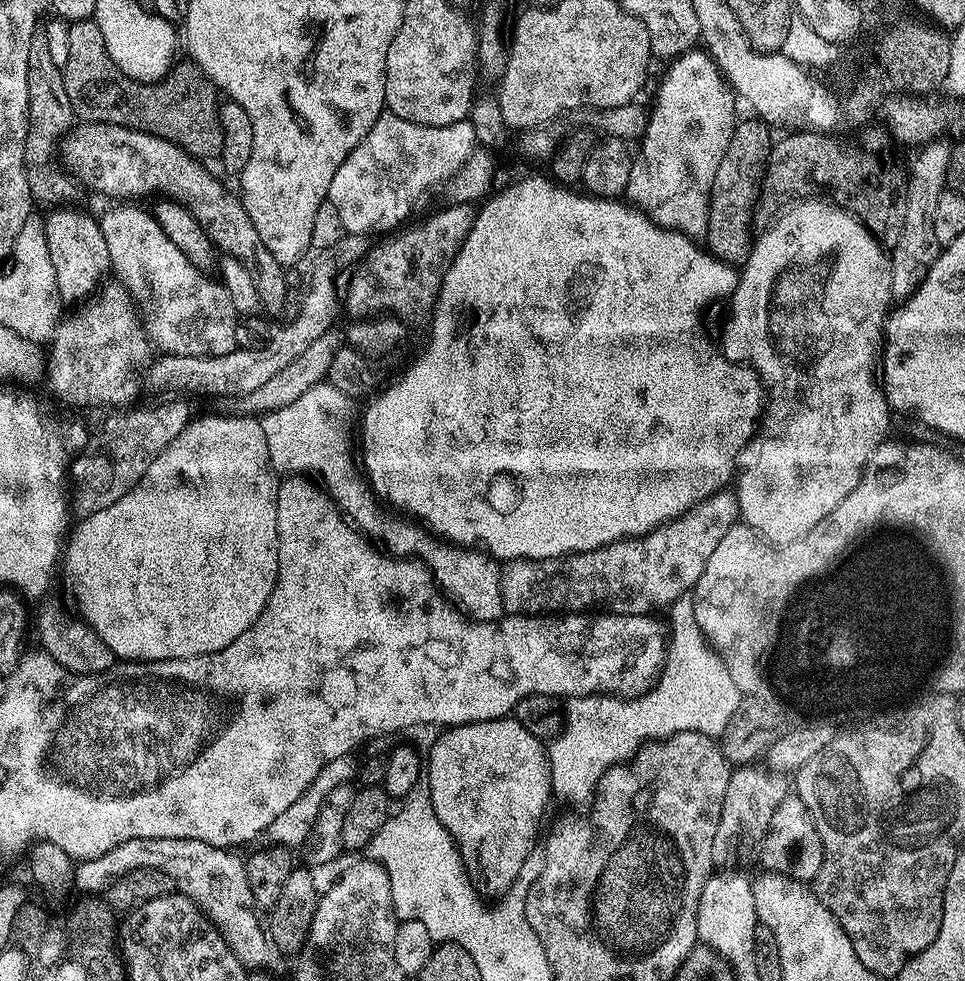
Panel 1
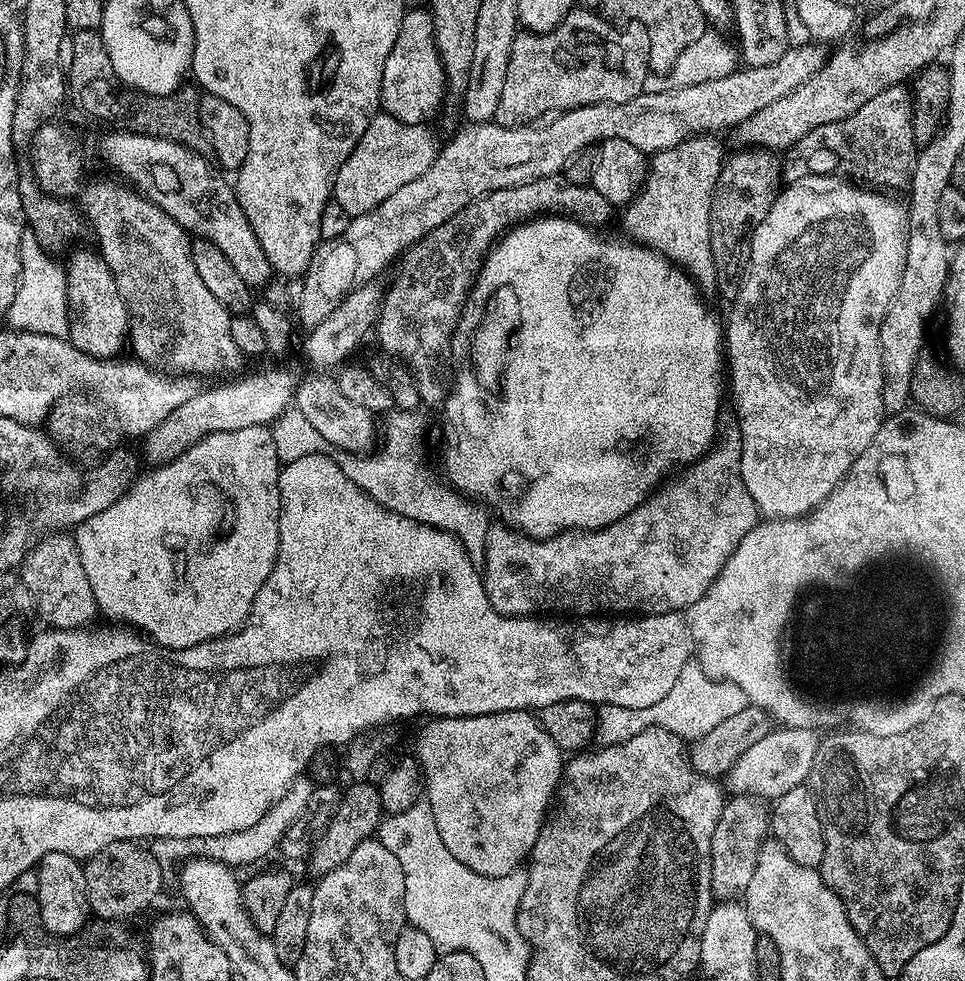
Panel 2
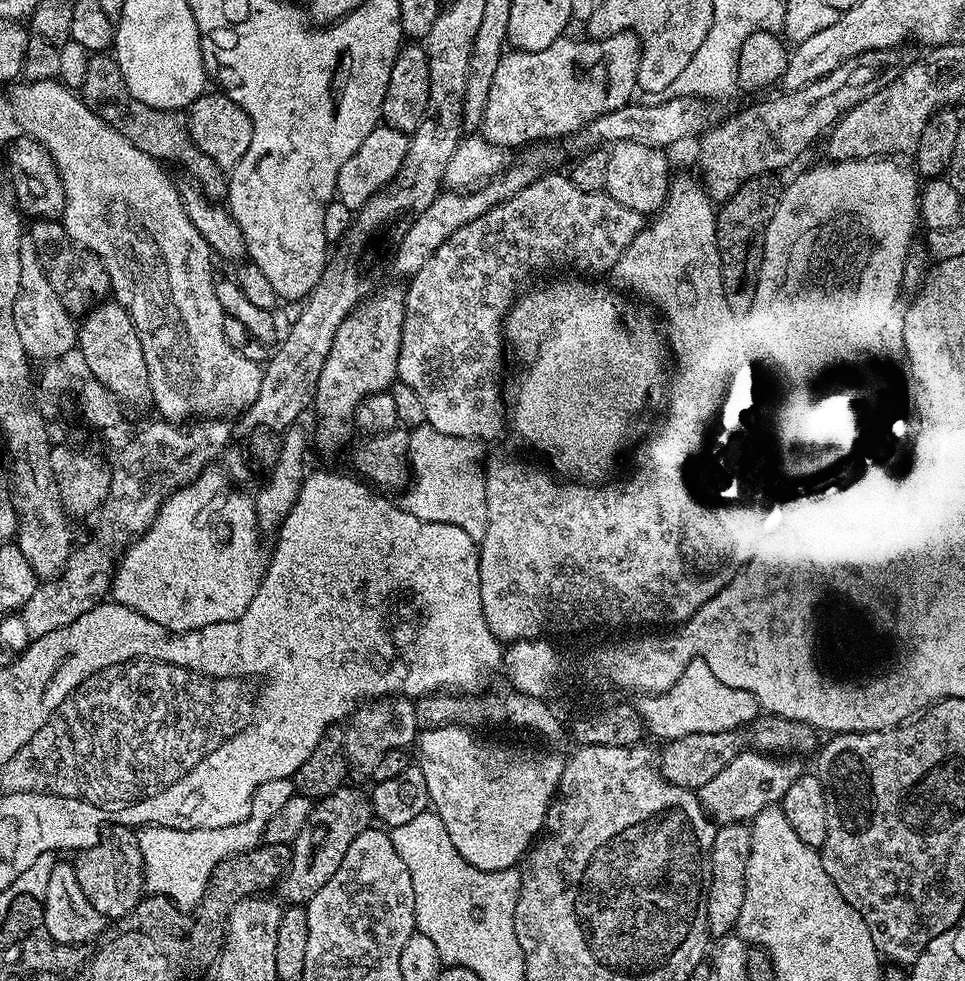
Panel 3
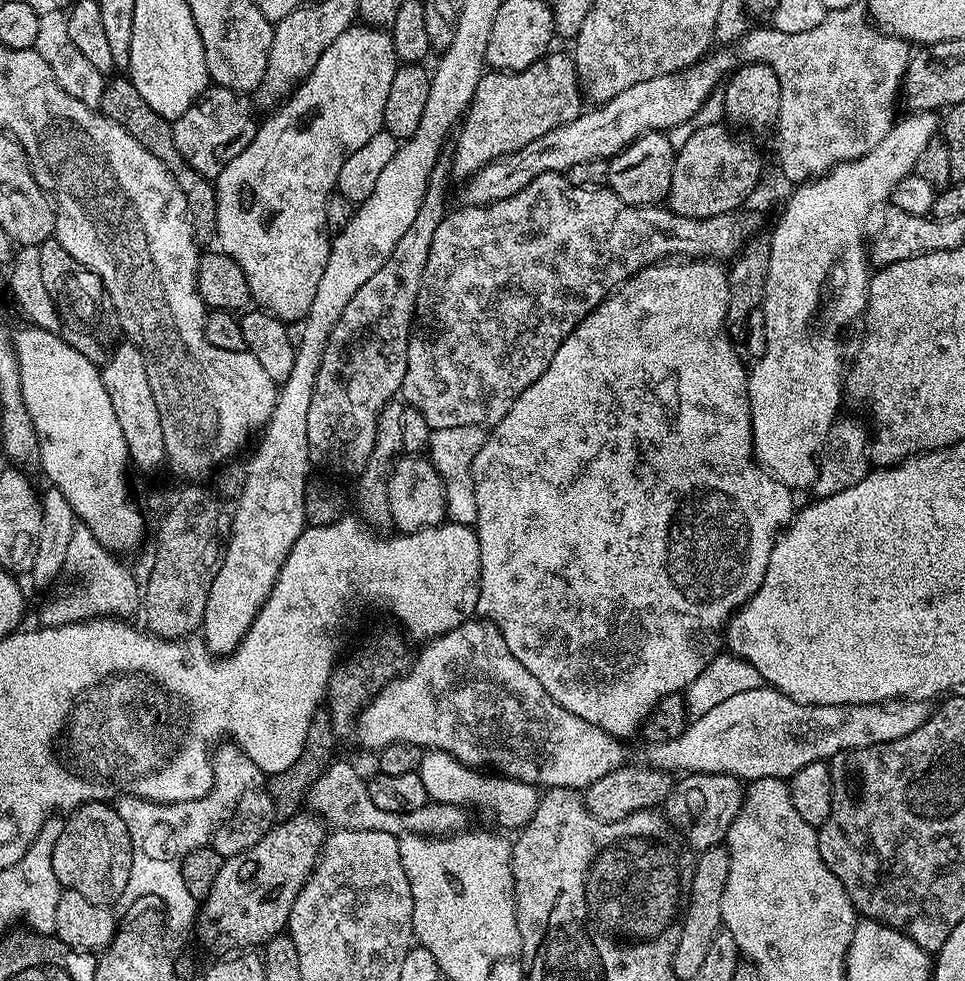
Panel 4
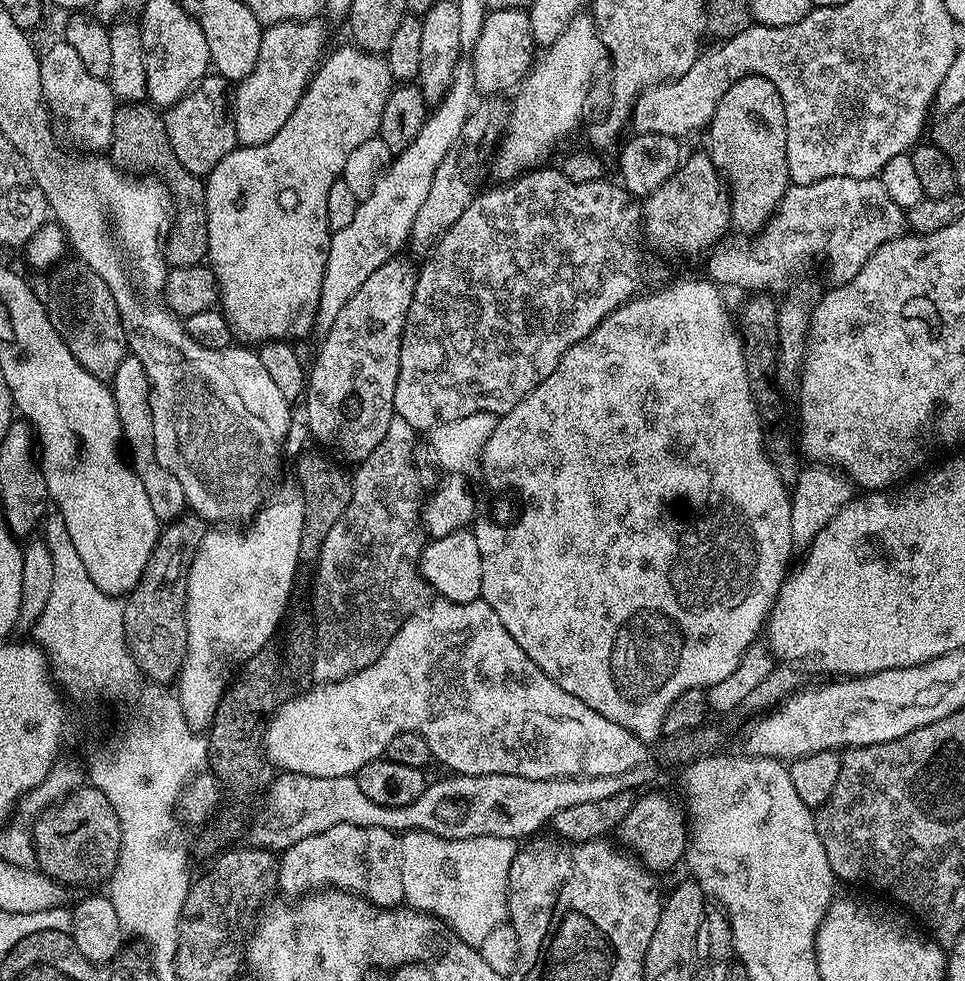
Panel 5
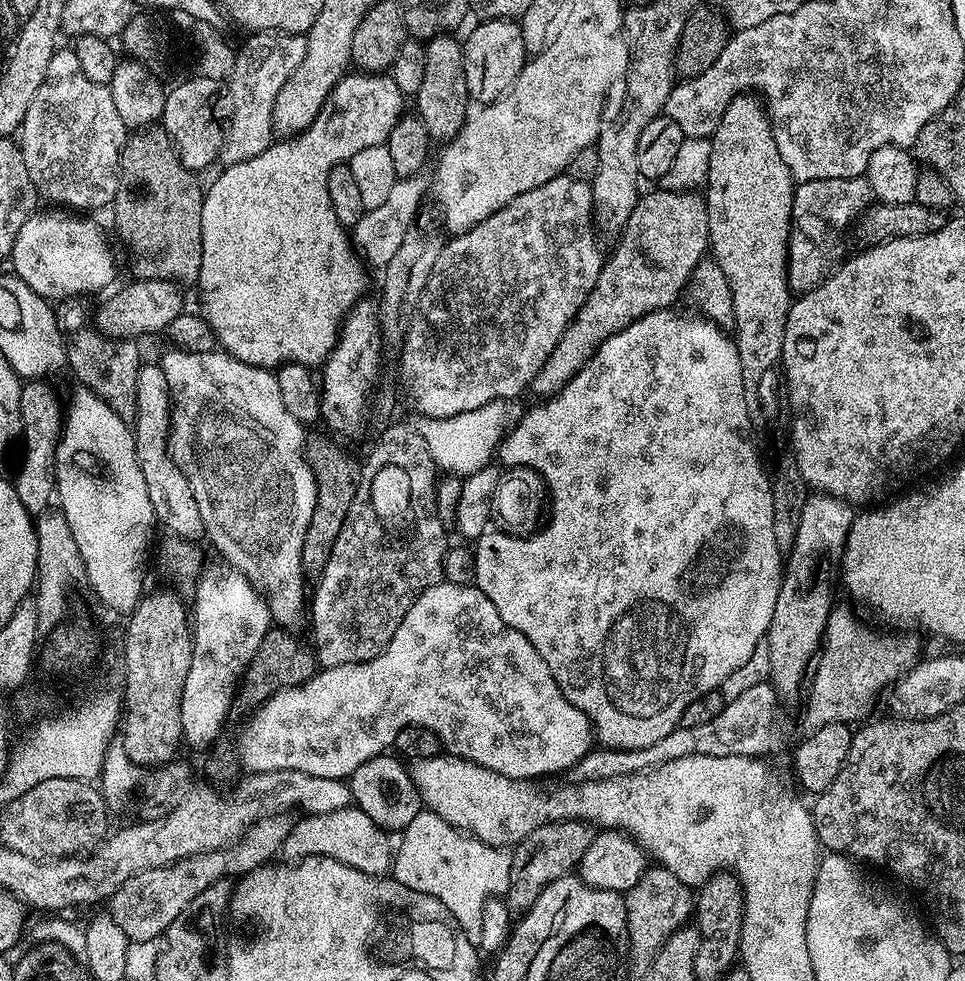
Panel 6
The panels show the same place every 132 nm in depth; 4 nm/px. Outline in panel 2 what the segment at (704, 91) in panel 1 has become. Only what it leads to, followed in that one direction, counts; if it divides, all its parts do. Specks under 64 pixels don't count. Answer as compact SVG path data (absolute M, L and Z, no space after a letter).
M693 134L688 140L651 157L640 193L623 209L624 228L633 241L645 244L679 264L697 285L715 285L714 253L710 251L710 202L726 151L712 134Z

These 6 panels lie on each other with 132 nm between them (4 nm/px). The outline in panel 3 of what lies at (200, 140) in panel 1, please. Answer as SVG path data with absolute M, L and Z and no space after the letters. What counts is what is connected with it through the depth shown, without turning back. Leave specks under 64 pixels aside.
M98 52L89 55L86 62L85 80L80 84L78 95L91 112L98 114L98 118L102 118L102 122L106 122L114 130L118 130L118 134L122 134L122 138L134 142L134 146L138 146L138 150L142 150L147 156L153 156L156 161L166 162L166 160L169 160L170 163L177 164L180 168L185 168L188 171L189 178L192 179L189 181L200 189L200 193L207 200L220 202L227 197L229 173L225 169L220 168L218 162L214 162L214 158L210 158L207 154L202 154L202 150L198 150L198 146L194 146L188 130L187 115L183 111L158 110L154 106L146 106L146 102L135 100L122 78L122 70L118 66L115 55L108 52Z

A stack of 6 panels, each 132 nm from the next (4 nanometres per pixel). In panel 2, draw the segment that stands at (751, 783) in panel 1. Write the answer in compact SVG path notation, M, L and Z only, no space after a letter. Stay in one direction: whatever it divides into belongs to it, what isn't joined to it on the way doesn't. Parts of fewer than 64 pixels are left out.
M732 794L724 801L724 809L718 818L718 826L714 826L714 838L710 842L710 882L712 883L712 894L716 898L736 898L739 897L750 886L750 877L754 874L754 869L758 866L758 854L762 846L770 836L770 808L767 803L759 796Z

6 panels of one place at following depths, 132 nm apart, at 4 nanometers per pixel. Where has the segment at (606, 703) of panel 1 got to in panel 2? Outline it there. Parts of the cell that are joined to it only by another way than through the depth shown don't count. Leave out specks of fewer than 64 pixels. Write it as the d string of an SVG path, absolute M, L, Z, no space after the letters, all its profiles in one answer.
M685 666L680 669L666 698L662 698L662 702L654 706L630 710L623 704L599 705L594 716L594 736L597 741L601 740L601 745L607 746L626 742L626 738L634 738L634 734L647 728L665 728L671 732L686 734L687 739L694 742L702 734L710 734L714 726L719 726L724 719L738 714L738 710L742 710L749 703L748 695L729 680L712 680L700 667Z

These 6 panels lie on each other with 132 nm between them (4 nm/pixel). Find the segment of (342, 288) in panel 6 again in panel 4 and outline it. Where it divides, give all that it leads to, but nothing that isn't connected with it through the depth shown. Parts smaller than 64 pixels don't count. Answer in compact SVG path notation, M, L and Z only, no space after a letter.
M353 26L338 34L322 58L318 58L318 66L314 66L312 73L296 85L292 95L275 111L265 115L268 116L265 120L263 117L254 134L254 142L224 165L222 174L215 177L218 202L215 243L220 243L217 244L219 251L242 266L252 300L279 320L303 321L314 302L330 247L326 202L336 192L342 162L346 162L346 158L364 141L374 138L374 134L382 130L388 84L394 82L397 67L391 31Z

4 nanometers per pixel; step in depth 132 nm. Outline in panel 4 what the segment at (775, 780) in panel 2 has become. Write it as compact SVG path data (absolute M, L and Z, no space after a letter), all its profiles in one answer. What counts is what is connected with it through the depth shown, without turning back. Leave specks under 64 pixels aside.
M689 772L673 783L662 805L662 812L673 829L678 830L683 843L702 853L727 841L728 831L742 806L745 791L745 785L736 776Z

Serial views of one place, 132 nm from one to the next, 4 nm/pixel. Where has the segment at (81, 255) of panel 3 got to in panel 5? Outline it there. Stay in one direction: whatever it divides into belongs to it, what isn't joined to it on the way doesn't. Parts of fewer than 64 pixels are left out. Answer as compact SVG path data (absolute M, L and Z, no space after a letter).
M65 259L51 269L46 295L48 317L80 365L90 370L94 378L111 382L118 374L118 366L122 366L124 357L129 355L122 318L118 314L114 294L110 294L110 286L106 286L106 282L102 282L102 278L81 264L79 259L71 259Z

